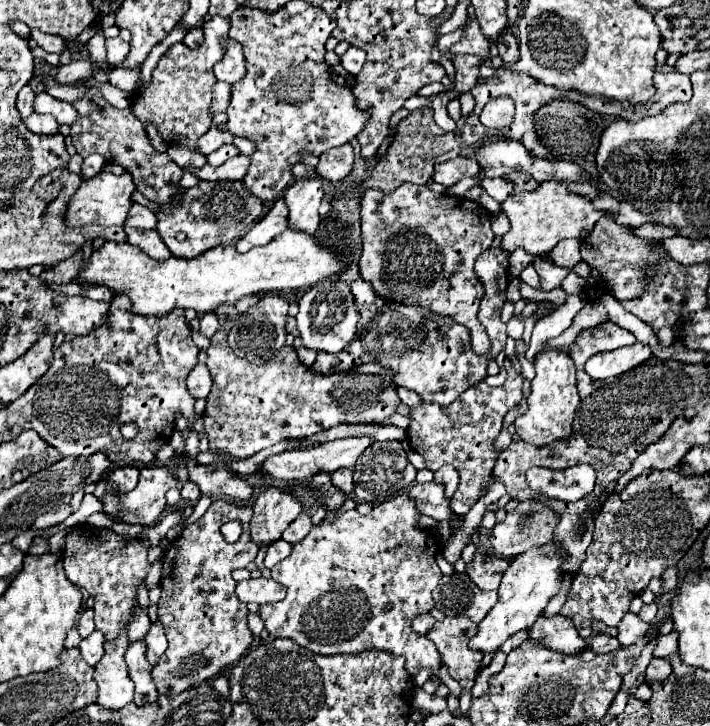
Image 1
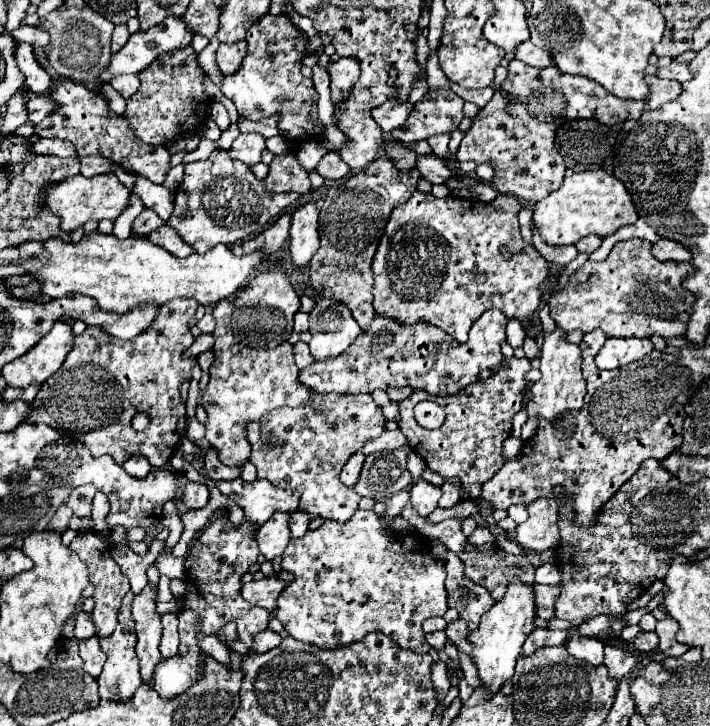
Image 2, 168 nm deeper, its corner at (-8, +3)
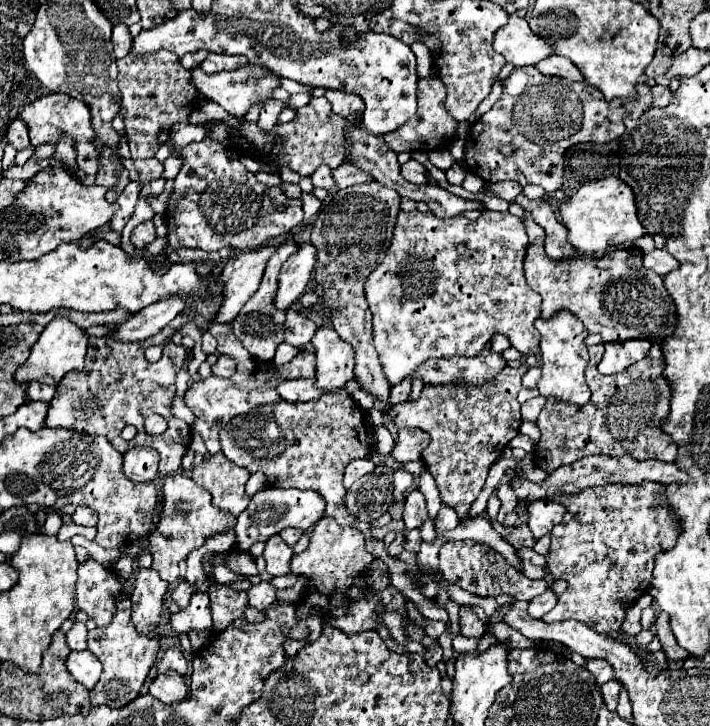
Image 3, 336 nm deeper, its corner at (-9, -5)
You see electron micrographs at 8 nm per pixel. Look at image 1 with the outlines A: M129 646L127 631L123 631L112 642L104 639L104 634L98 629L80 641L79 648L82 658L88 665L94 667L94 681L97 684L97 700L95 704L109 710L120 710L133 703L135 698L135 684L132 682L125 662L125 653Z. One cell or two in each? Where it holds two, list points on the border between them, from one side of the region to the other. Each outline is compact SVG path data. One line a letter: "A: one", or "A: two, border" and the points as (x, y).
A: two, border (107, 641), (103, 644), (104, 653), (94, 667)

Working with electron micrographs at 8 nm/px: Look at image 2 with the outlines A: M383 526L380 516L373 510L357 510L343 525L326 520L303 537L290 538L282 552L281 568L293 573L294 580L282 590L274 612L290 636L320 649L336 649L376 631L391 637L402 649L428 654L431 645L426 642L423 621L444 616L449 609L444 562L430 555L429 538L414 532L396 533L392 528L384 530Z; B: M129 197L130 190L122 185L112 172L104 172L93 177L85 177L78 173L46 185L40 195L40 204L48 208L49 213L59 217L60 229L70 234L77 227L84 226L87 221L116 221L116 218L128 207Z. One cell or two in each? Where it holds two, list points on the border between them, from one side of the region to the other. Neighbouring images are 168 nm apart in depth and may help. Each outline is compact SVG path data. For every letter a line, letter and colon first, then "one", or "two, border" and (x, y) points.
A: one
B: one

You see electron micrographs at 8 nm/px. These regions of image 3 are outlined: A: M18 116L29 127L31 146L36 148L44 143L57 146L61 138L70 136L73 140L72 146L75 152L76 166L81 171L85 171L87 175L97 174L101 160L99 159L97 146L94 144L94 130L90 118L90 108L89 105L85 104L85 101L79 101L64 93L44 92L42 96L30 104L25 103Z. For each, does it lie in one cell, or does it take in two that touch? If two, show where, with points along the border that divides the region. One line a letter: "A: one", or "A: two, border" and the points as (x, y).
A: one

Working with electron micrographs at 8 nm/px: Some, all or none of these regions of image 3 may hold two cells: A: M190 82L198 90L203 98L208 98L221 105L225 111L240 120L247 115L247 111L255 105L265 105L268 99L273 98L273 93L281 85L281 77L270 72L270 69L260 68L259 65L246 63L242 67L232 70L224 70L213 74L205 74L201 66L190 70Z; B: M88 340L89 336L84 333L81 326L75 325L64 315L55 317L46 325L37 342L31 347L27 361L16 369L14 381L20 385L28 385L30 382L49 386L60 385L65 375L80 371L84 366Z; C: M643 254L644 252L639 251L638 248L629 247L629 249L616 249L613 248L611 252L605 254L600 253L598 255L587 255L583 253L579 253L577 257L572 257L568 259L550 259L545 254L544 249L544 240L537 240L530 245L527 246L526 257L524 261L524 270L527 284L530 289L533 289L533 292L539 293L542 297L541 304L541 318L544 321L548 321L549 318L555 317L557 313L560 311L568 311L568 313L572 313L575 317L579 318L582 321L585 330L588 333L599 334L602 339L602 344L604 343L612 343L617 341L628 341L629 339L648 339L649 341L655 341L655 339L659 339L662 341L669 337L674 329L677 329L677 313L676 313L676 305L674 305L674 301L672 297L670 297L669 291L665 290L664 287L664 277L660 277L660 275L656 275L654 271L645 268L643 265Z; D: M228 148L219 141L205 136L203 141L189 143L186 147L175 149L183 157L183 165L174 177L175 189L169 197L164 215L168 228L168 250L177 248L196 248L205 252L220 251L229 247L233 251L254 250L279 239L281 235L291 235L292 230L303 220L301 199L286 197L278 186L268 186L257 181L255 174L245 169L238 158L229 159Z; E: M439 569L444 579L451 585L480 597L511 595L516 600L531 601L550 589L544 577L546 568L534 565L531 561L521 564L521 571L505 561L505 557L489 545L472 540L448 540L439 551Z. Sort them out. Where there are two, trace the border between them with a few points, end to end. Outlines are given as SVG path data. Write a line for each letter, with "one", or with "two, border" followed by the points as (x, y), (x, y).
A: one
B: one
C: one
D: one
E: two, border (519, 571), (531, 579), (543, 578)

